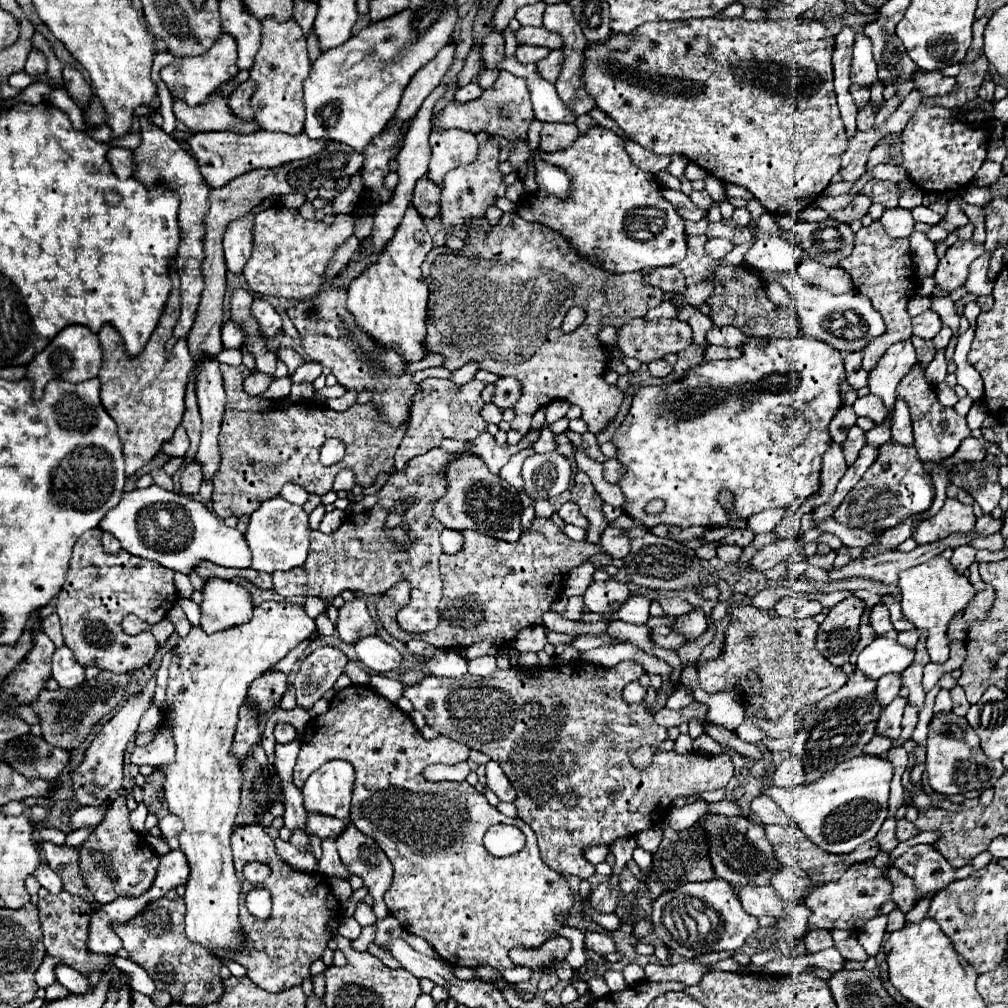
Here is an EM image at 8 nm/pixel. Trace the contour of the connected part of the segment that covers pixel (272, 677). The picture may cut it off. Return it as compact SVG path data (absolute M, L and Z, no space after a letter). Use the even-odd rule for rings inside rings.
M278 670L264 672L250 684L248 704L256 708L258 716L270 712L272 708L276 708L276 704L280 704L282 694L286 692L286 684L288 684L288 676L284 672Z

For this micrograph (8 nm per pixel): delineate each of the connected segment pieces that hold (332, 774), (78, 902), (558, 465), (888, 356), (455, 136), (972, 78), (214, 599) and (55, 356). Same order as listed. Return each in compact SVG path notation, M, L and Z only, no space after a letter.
M330 760L310 774L302 786L304 808L336 818L350 816L354 768L344 760Z
M62 890L60 894L52 896L48 894L46 898L42 898L38 902L38 910L40 910L40 924L42 924L42 932L44 932L44 946L46 952L50 956L60 958L64 964L68 964L70 968L78 970L82 976L92 976L92 972L100 972L104 974L106 968L112 964L114 956L96 956L92 952L88 952L86 942L88 942L88 924L90 924L90 916L92 916L92 904L80 896L72 896L70 892Z
M558 452L534 454L522 466L524 490L530 498L550 498L562 494L572 480L572 466Z
M910 340L892 344L886 354L880 358L874 370L868 372L868 388L872 394L878 394L888 410L888 416L884 418L882 426L892 424L894 414L894 400L896 400L896 386L902 380L902 376L910 370L910 366L916 364L916 352Z
M464 130L432 132L430 134L432 160L428 166L428 178L434 184L444 184L446 172L460 164L472 164L478 158L478 142L474 134Z
M980 54L980 56L976 56L974 62L960 64L960 72L956 76L958 90L954 90L948 96L942 96L942 98L923 96L922 102L928 105L944 106L944 108L958 108L964 102L970 102L976 98L976 90L980 88L986 74L988 74L988 62L986 62L986 56Z
M212 576L202 588L200 626L206 634L248 622L252 610L252 596L240 584Z
M68 326L62 332L58 332L54 336L54 340L40 352L34 356L34 360L28 364L28 372L26 376L34 380L34 398L40 398L42 388L46 386L46 382L50 382L52 378L62 378L62 380L70 380L70 382L80 382L80 380L88 380L94 378L100 370L100 356L104 356L100 352L100 340L98 334L92 334L90 328L84 326Z

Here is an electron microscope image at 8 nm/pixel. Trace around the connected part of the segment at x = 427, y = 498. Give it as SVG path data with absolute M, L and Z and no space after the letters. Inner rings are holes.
M440 448L414 456L408 468L394 472L378 490L378 502L370 510L348 516L332 534L314 530L308 560L286 572L272 572L274 590L278 594L320 596L332 602L332 598L344 590L366 596L384 594L394 582L406 578L412 589L409 604L397 614L400 628L406 632L434 630L442 620L438 608L442 596L442 580L438 574L442 546L438 538L444 526L434 520L432 506L446 492L444 468L448 458L452 458L452 454Z

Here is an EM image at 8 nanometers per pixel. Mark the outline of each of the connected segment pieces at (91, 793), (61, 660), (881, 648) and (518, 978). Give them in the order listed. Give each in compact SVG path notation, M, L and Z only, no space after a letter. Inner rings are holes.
M152 676L148 680L144 690L140 690L138 694L134 694L134 696L130 696L126 700L126 704L116 712L116 716L110 718L102 726L102 730L94 736L94 740L86 748L82 764L72 774L72 790L74 790L76 802L80 806L100 806L108 796L118 794L118 790L122 786L122 758L124 758L124 750L126 750L126 744L130 742L130 738L136 734L140 718L144 716L144 712L152 704L154 686L156 686L156 676Z
M66 646L58 648L52 656L52 678L62 688L74 688L76 684L84 682L84 668L76 662Z
M874 638L856 660L856 668L868 678L878 680L884 674L902 674L914 660L914 650L900 646L896 640Z
M520 966L520 968L510 968L510 970L500 970L502 976L508 980L508 982L528 982L532 978L532 970L526 968L526 966Z

